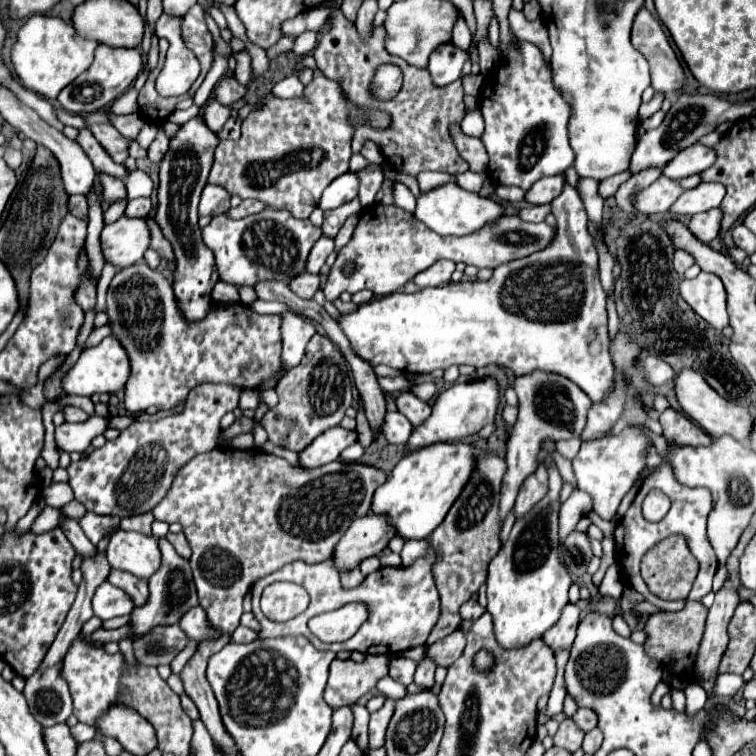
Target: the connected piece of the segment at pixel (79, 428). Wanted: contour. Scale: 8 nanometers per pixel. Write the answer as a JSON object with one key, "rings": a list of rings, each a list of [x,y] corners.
{"rings":[[[97,418],[97,420],[85,420],[85,422],[63,422],[61,426],[55,428],[55,438],[57,438],[57,446],[61,452],[81,452],[85,448],[89,448],[89,442],[103,434],[103,430],[107,428],[107,420],[105,418]]]}

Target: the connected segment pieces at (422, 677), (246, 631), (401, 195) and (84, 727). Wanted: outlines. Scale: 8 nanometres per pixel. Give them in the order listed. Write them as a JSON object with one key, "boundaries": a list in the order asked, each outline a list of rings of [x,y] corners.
{"boundaries":[[[[425,658],[419,666],[417,666],[417,672],[415,672],[415,684],[425,688],[425,690],[431,690],[433,684],[435,684],[435,664]]],[[[239,626],[235,632],[233,632],[233,642],[237,644],[249,644],[257,638],[257,634],[251,630],[251,628],[245,628],[245,626]]],[[[395,182],[395,184],[393,184],[393,200],[395,200],[395,204],[397,204],[399,208],[403,208],[403,210],[407,210],[407,212],[413,212],[413,210],[415,210],[415,196],[413,196],[411,190],[409,190],[405,184],[401,184],[401,182]]],[[[79,722],[77,726],[73,726],[73,728],[71,728],[71,734],[73,734],[73,738],[75,738],[77,742],[85,742],[87,738],[95,736],[95,734],[97,734],[97,730],[95,730],[95,728],[91,728],[89,724]]]]}

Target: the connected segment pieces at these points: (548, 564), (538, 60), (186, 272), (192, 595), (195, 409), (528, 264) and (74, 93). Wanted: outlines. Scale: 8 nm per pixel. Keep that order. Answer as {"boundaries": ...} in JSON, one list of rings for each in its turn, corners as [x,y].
{"boundaries":[[[[545,438],[543,450],[547,456],[543,464],[547,464],[549,474],[549,492],[547,496],[521,520],[515,522],[509,540],[501,546],[499,554],[489,562],[487,574],[487,612],[493,616],[493,632],[503,650],[525,648],[531,640],[537,640],[557,624],[561,610],[565,608],[567,590],[571,586],[571,576],[565,566],[559,562],[557,548],[557,516],[559,516],[559,492],[563,480],[553,462],[555,440]]],[[[517,40],[509,46],[497,74],[487,82],[479,102],[485,118],[481,140],[489,154],[487,174],[495,184],[527,190],[535,180],[561,174],[573,166],[575,152],[571,152],[567,136],[571,104],[563,100],[563,94],[553,86],[551,76],[553,70],[543,52],[531,42]]],[[[195,116],[187,124],[179,128],[179,132],[171,138],[169,150],[161,162],[159,172],[159,204],[157,204],[157,224],[163,230],[163,236],[171,242],[175,252],[175,298],[179,308],[189,320],[201,320],[211,306],[211,290],[219,280],[215,272],[215,260],[211,250],[201,240],[201,228],[197,224],[197,204],[199,194],[207,184],[207,174],[213,164],[213,150],[219,144],[215,132],[207,128],[207,124]]],[[[159,538],[159,550],[161,550],[163,560],[161,560],[161,568],[157,570],[157,574],[149,580],[149,600],[147,600],[147,604],[143,608],[135,608],[131,612],[131,624],[133,624],[133,630],[137,634],[145,634],[145,632],[149,632],[155,626],[177,624],[179,618],[189,608],[199,604],[189,562],[175,552],[173,544],[167,542],[167,538]]],[[[201,384],[201,388],[195,388],[189,394],[187,406],[179,416],[165,416],[127,426],[115,440],[107,440],[103,448],[93,450],[79,462],[71,462],[67,472],[75,500],[89,512],[119,518],[151,512],[155,504],[167,496],[171,482],[175,480],[175,472],[179,472],[183,464],[197,454],[217,448],[217,436],[221,430],[219,420],[227,412],[235,410],[237,402],[237,388]]],[[[565,184],[563,192],[551,202],[551,214],[557,218],[555,224],[555,234],[553,240],[547,248],[525,256],[523,260],[513,260],[507,264],[501,264],[499,268],[493,270],[493,276],[489,280],[461,280],[461,282],[451,282],[447,286],[437,286],[437,288],[423,288],[417,290],[413,294],[389,294],[389,296],[381,296],[377,300],[371,300],[367,304],[361,304],[357,310],[349,312],[349,314],[341,314],[337,318],[337,324],[343,328],[343,334],[351,340],[351,346],[355,348],[355,352],[359,352],[359,356],[363,356],[365,360],[369,360],[371,364],[387,364],[391,368],[397,368],[401,372],[411,372],[411,374],[421,374],[421,372],[431,372],[435,368],[449,368],[453,364],[469,364],[473,368],[481,368],[487,364],[499,364],[505,368],[511,368],[513,374],[519,376],[527,376],[529,372],[541,370],[541,372],[555,372],[561,376],[567,376],[571,382],[575,382],[593,402],[603,402],[607,400],[607,396],[611,394],[611,386],[615,386],[615,366],[609,354],[609,338],[607,338],[607,310],[605,310],[605,302],[603,302],[603,286],[599,282],[599,256],[593,244],[593,238],[589,234],[587,228],[587,214],[583,208],[583,202],[579,198],[579,192]]],[[[99,44],[95,50],[93,64],[87,68],[87,72],[83,72],[83,76],[79,76],[79,80],[75,80],[75,84],[63,88],[63,92],[57,96],[57,102],[67,112],[73,114],[97,112],[109,106],[113,100],[117,100],[133,84],[141,68],[143,68],[143,58],[137,48],[111,48],[107,44]]]]}

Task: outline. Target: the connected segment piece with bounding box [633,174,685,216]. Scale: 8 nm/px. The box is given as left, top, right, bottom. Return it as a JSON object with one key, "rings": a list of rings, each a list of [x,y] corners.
{"rings":[[[659,176],[651,186],[647,186],[643,192],[639,192],[633,200],[635,208],[645,214],[665,214],[669,212],[671,204],[685,192],[685,188],[681,188],[679,182],[667,178],[667,176]]]}

